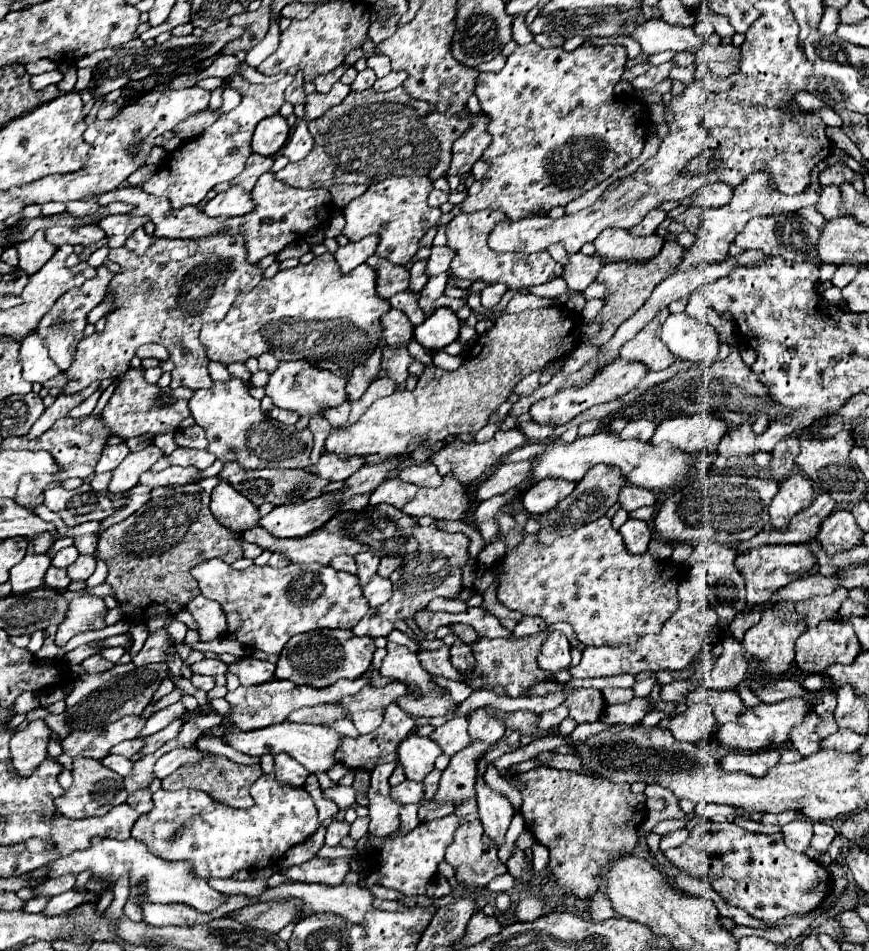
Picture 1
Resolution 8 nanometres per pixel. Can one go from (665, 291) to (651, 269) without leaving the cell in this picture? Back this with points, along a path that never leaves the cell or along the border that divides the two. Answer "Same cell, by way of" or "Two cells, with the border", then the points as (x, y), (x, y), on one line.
Two cells, with the border (606, 344), (616, 333), (616, 330), (628, 318), (634, 316), (648, 301), (654, 288), (673, 273)

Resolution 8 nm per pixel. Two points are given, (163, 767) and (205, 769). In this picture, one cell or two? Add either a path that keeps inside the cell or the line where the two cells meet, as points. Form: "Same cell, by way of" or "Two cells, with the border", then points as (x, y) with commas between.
Two cells, with the border (162, 779), (173, 774), (178, 768), (199, 762), (199, 759), (204, 759), (208, 755)

